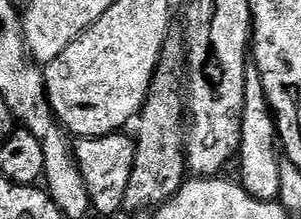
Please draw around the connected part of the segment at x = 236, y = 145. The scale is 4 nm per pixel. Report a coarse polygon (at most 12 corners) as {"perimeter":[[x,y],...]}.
{"perimeter":[[187,76],[187,168],[213,178],[240,151],[245,86]]}

